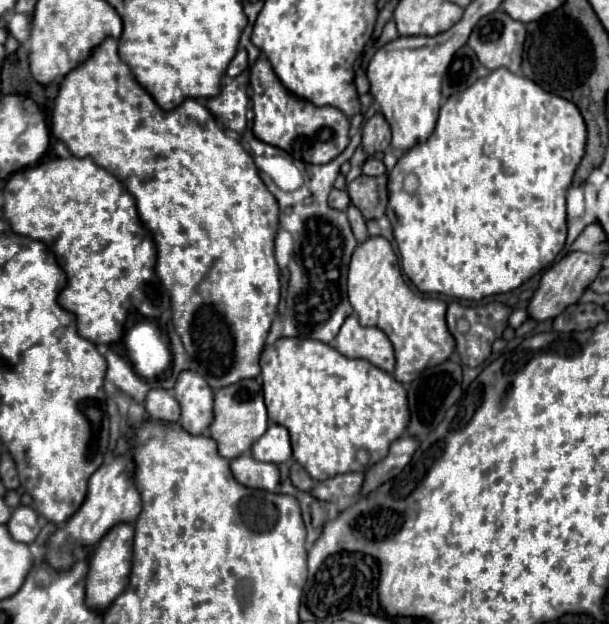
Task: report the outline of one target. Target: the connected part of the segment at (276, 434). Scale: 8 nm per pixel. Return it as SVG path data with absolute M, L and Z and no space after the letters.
M270 424L268 430L260 440L254 442L252 446L252 456L262 460L262 462L272 462L272 464L282 464L292 458L292 446L290 446L290 434L284 426L280 424Z

